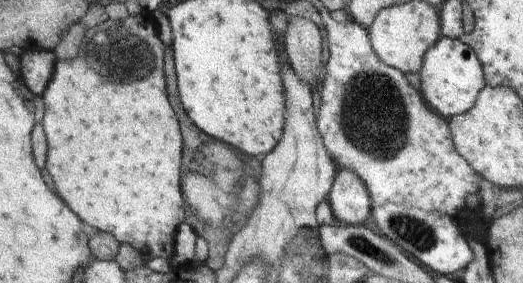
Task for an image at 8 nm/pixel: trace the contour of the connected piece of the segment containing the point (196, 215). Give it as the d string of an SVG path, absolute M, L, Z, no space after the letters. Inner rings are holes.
M172 43L171 47L167 47L167 51L165 51L165 61L167 61L165 73L167 73L167 83L169 83L170 102L175 103L173 107L177 112L184 137L183 161L185 163L182 167L183 175L186 175L186 173L199 173L199 175L209 177L215 183L213 199L205 207L195 209L195 207L191 208L191 203L186 205L186 222L201 237L209 239L209 241L217 241L219 235L221 235L219 231L233 231L234 234L241 231L243 227L247 227L247 222L251 219L252 213L256 207L259 207L262 190L260 179L263 175L262 158L251 157L237 150L236 147L228 146L227 143L211 137L195 125L180 98ZM217 227L237 227L237 229L217 229Z

